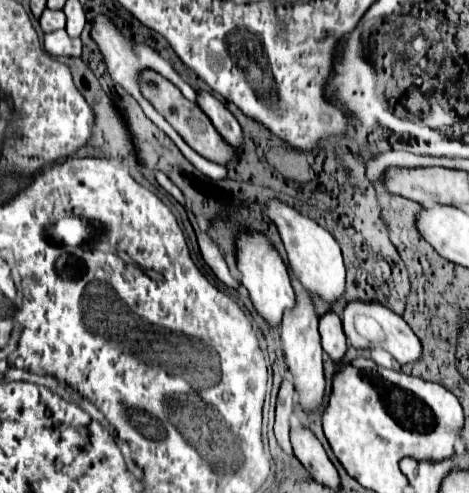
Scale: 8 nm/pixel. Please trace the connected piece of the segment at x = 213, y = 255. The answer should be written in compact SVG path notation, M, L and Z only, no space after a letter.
M194 224L194 228L196 228L198 246L200 246L200 252L202 252L204 262L212 268L212 272L218 276L218 280L222 280L222 282L224 282L226 286L230 286L230 288L238 288L240 284L232 278L232 274L230 274L230 270L228 270L228 266L226 266L226 260L224 260L222 252L218 250L218 246L212 242L212 238L210 238L206 232L202 232L202 230L198 228L198 224Z

